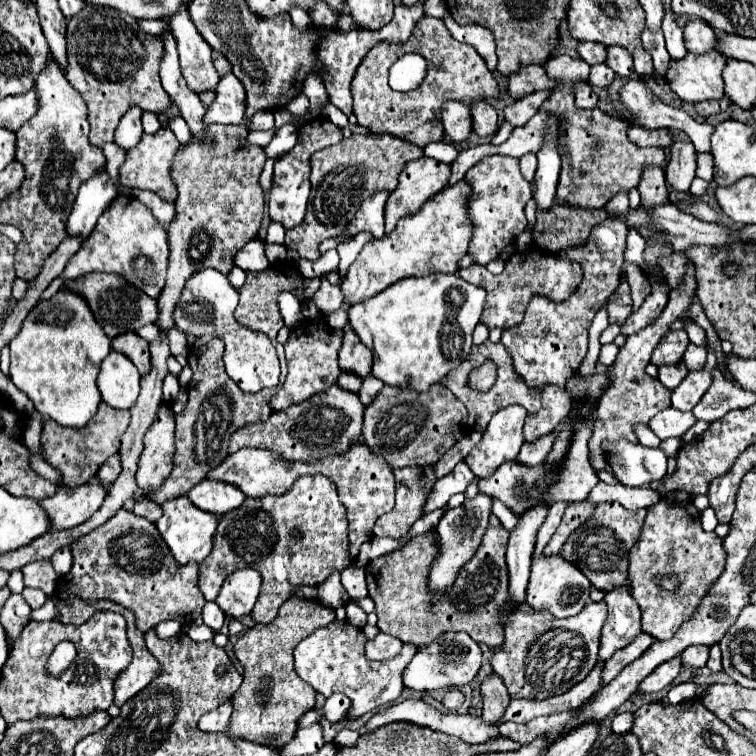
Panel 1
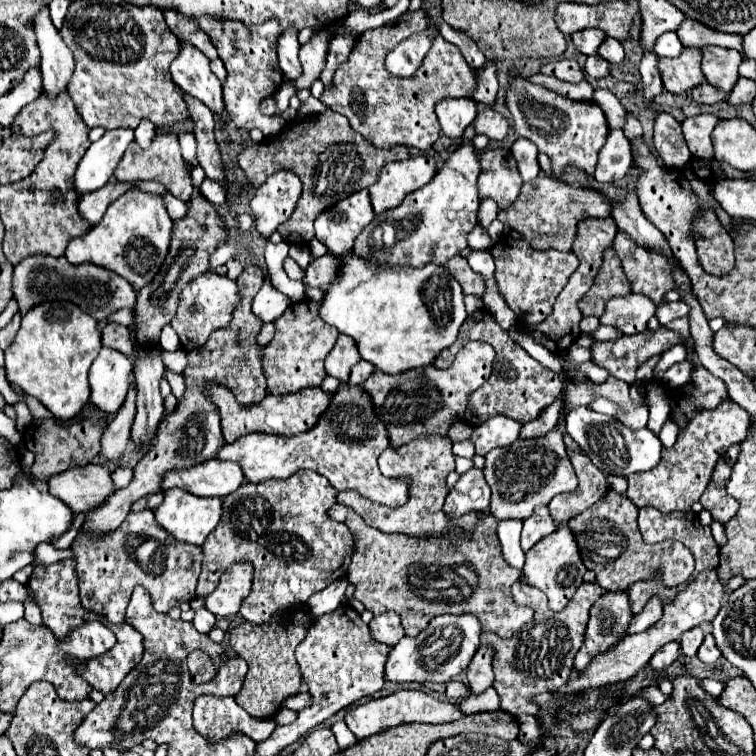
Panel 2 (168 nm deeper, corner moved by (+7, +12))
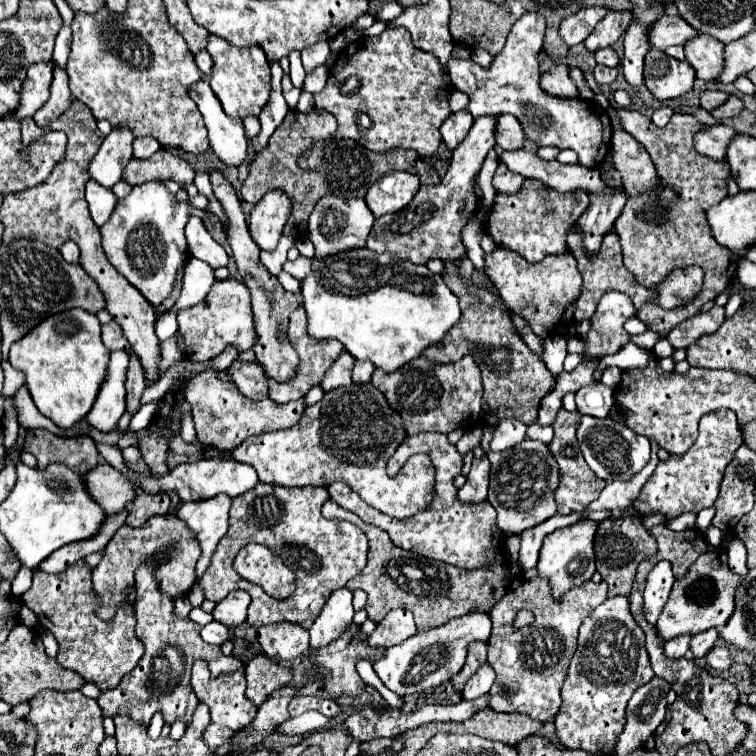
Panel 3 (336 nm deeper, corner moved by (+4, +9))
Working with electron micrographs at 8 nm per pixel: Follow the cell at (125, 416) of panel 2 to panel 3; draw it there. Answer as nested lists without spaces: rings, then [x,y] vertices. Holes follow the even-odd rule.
[[[133,351],[129,353],[129,367],[127,367],[127,381],[125,381],[125,389],[127,389],[127,409],[129,411],[137,411],[139,409],[139,397],[145,389],[145,373],[141,367],[141,361],[137,359],[137,355],[133,355]]]

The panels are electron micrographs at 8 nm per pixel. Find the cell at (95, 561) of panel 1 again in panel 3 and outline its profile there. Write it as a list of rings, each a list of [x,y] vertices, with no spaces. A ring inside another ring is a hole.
[[[167,513],[161,517],[151,517],[139,529],[133,529],[127,525],[117,529],[117,533],[113,535],[113,539],[103,551],[101,563],[93,569],[93,589],[101,597],[101,607],[97,609],[97,615],[101,619],[111,619],[119,603],[123,603],[129,597],[135,585],[135,569],[141,563],[145,563],[151,555],[165,551],[165,549],[171,549],[171,555],[169,559],[163,559],[157,565],[155,577],[159,581],[159,587],[163,593],[171,595],[173,599],[185,597],[195,583],[195,563],[201,557],[201,547],[197,543],[197,537],[189,531],[189,527],[185,527],[185,521],[181,521],[173,513]]]

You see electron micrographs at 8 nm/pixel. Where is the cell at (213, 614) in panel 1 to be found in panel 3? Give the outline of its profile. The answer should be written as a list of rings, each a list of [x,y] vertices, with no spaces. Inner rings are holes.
[[[211,621],[209,625],[205,625],[201,629],[201,637],[205,643],[211,643],[211,645],[223,645],[225,641],[229,641],[229,627],[225,627],[223,623],[217,623],[217,621]]]

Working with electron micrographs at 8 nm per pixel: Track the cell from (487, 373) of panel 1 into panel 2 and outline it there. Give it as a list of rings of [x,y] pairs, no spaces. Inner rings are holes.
[[[468,342],[456,354],[450,368],[438,370],[436,366],[424,366],[418,370],[402,374],[384,374],[374,370],[374,374],[364,382],[366,394],[372,398],[376,416],[384,422],[392,448],[400,448],[422,434],[448,436],[452,424],[464,420],[468,394],[480,388],[492,374],[494,348],[482,342]]]

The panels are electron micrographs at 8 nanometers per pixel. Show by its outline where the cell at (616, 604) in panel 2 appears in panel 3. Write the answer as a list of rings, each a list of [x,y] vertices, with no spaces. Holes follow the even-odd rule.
[[[611,597],[603,605],[599,605],[581,625],[579,629],[579,647],[569,663],[569,671],[565,675],[565,683],[561,687],[563,703],[555,715],[555,733],[563,747],[567,749],[583,749],[593,755],[611,755],[617,745],[617,735],[621,735],[625,727],[625,709],[637,687],[649,683],[655,677],[649,655],[645,649],[645,633],[635,623],[629,611],[627,597]]]

